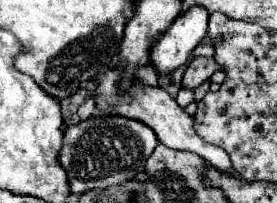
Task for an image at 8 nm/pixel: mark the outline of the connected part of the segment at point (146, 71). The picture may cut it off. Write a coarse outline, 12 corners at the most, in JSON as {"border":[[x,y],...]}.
{"border":[[141,67],[137,79],[143,85],[157,87],[157,71]]}

